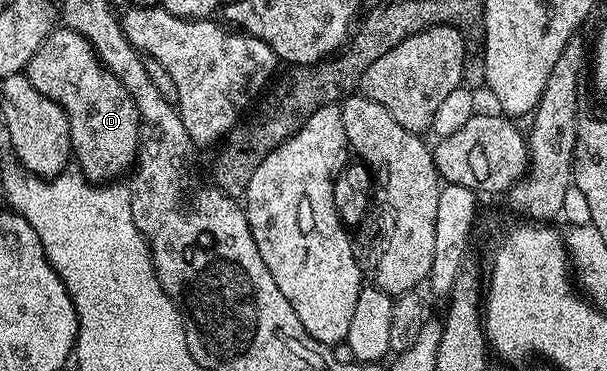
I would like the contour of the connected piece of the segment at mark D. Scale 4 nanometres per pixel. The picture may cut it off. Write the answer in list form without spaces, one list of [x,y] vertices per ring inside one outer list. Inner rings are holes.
[[[65,27],[55,28],[53,33],[40,43],[36,55],[27,63],[24,70],[26,78],[40,91],[40,95],[48,95],[64,112],[70,124],[70,147],[76,158],[77,168],[90,181],[95,183],[110,183],[121,173],[129,174],[138,156],[138,134],[140,122],[138,119],[138,108],[132,99],[132,95],[107,71],[105,65],[98,60],[94,48],[74,29]]]

